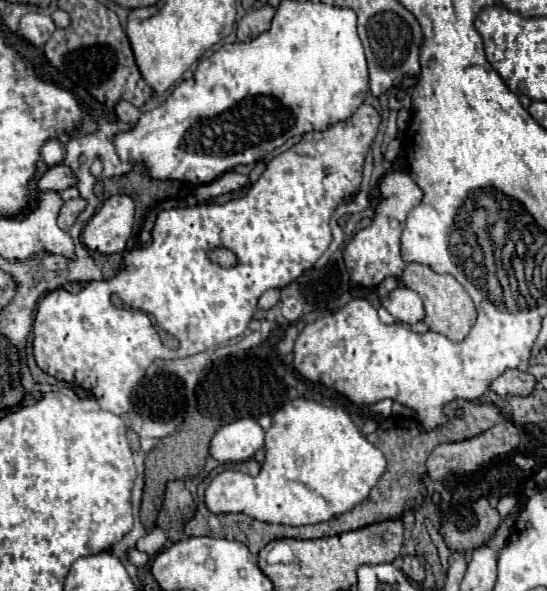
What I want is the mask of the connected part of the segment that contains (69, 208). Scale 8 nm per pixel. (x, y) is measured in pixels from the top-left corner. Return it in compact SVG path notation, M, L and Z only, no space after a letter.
M71 199L71 201L65 201L63 207L61 207L61 213L57 217L57 225L61 229L69 229L75 221L75 217L85 209L85 201L83 199Z

